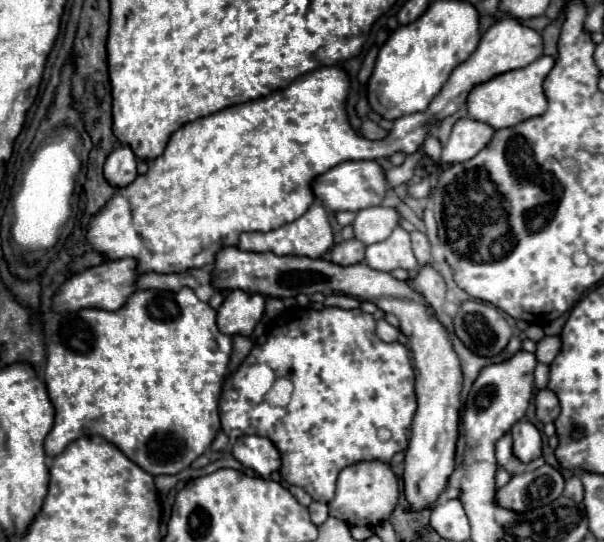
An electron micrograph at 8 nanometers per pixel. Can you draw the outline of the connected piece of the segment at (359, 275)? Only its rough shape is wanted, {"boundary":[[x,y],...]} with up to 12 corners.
{"boundary":[[215,254],[211,286],[345,294],[399,318],[417,412],[405,496],[433,504],[455,468],[461,366],[421,294],[365,264]]}

